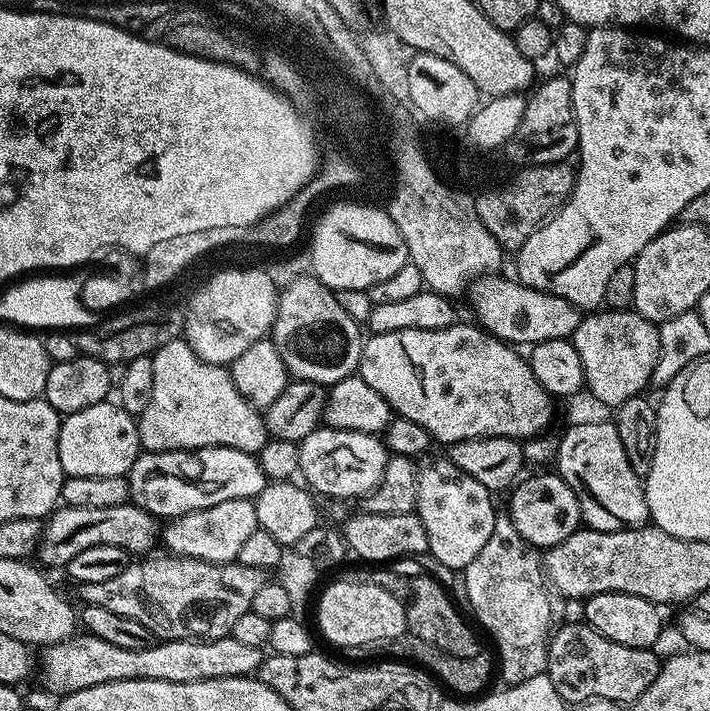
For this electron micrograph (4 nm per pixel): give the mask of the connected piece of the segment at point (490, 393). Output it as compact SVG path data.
M457 322L451 324L449 328L435 328L434 330L411 328L410 330L377 332L369 335L367 339L363 341L360 349L360 367L358 374L364 379L366 386L371 386L372 389L376 390L378 394L382 396L399 419L409 420L418 425L419 428L428 432L429 437L431 437L433 441L441 440L444 446L451 446L466 440L482 440L484 438L490 438L491 436L509 436L511 440L523 441L524 438L520 432L532 432L532 428L538 428L544 432L545 429L549 427L548 423L552 420L553 397L549 395L548 391L536 380L532 373L532 367L528 365L527 359L525 359L523 355L519 356L519 354L516 353L519 351L517 351L513 345L503 340L497 340L491 332L485 332L483 328L477 326L475 323L472 324Z

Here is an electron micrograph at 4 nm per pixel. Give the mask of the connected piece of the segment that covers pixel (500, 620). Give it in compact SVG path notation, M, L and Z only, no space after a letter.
M495 529L486 538L486 546L482 546L480 556L474 558L463 570L464 592L468 595L468 604L476 615L475 623L485 628L492 635L496 643L495 655L498 657L498 676L504 679L505 685L521 684L530 678L541 675L545 671L547 663L547 645L550 633L553 631L552 624L552 600L548 597L549 585L542 573L542 562L538 557L537 549L521 542L520 548L508 548L508 540L500 536Z

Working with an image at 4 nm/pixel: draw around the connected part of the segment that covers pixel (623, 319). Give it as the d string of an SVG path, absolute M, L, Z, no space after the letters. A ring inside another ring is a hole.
M596 310L585 315L570 337L578 350L578 358L582 358L584 367L584 383L587 391L592 391L596 400L604 404L619 406L630 398L641 395L644 387L649 387L654 366L658 362L660 353L660 330L653 321L635 310Z

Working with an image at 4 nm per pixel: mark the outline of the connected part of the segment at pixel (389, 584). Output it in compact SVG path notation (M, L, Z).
M372 566L376 568L364 568L354 582L358 586L373 584L382 586L394 598L398 598L404 607L408 632L418 637L422 642L430 642L438 650L450 654L454 658L474 658L482 651L482 644L478 637L472 633L473 625L460 617L458 609L452 605L450 597L444 593L444 588L436 580L431 580L428 576L403 576L400 572L391 572L388 566Z

